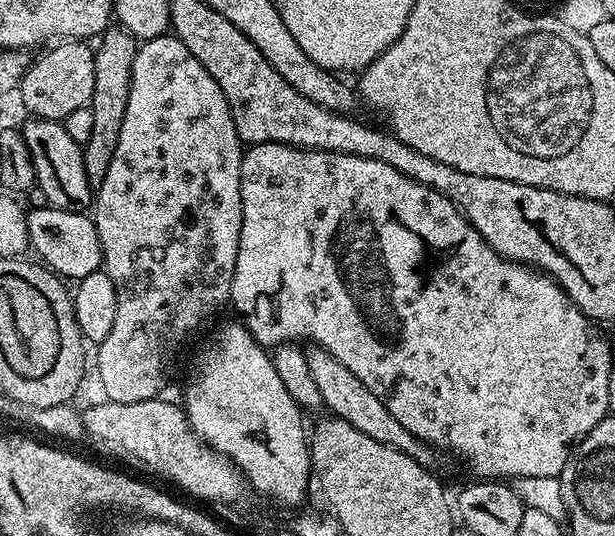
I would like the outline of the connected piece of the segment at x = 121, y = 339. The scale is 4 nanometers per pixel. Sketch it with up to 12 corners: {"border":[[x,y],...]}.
{"border":[[175,34],[139,44],[94,222],[103,398],[157,398],[232,294],[244,151]]}

